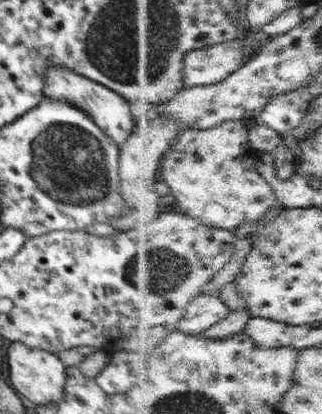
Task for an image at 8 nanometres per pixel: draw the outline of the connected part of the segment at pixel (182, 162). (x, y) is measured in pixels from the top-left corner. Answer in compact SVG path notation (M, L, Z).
M231 120L211 129L193 129L192 127L188 129L185 128L185 131L179 137L178 143L171 149L171 152L166 156L166 159L162 163L160 179L164 179L169 183L172 189L170 203L175 205L182 212L185 212L192 217L194 216L197 220L203 222L204 224L235 231L235 229L237 229L239 225L243 225L243 223L260 221L264 218L265 214L267 214L267 211L269 211L269 209L271 210L271 207L275 207L278 203L277 193L273 184L260 173L260 159L261 151L257 150L256 147L252 145L250 139L250 129L244 121Z

